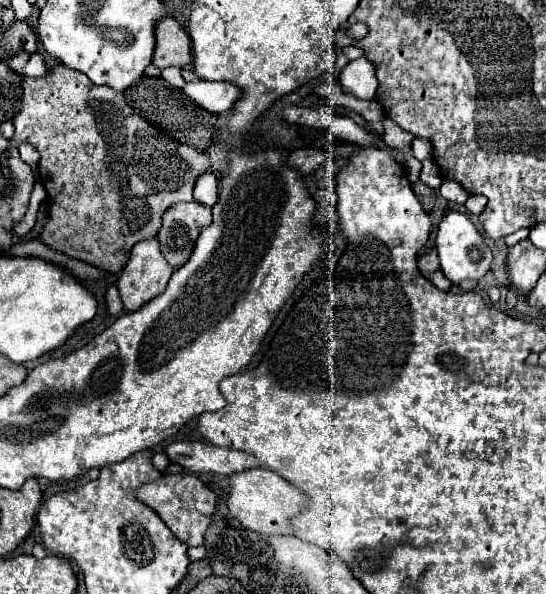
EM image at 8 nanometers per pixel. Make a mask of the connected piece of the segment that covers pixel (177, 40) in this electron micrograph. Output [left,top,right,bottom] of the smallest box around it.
[152,16,192,68]

